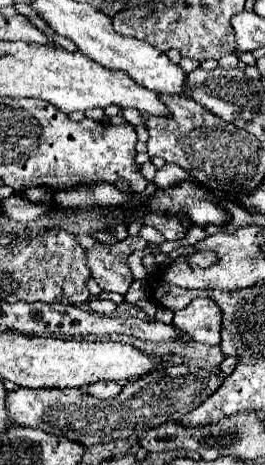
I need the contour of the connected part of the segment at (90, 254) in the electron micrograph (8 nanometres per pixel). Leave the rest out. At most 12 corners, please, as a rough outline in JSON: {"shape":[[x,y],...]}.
{"shape":[[141,236],[87,250],[87,268],[101,290],[125,296],[135,280],[127,258],[147,248]]}

